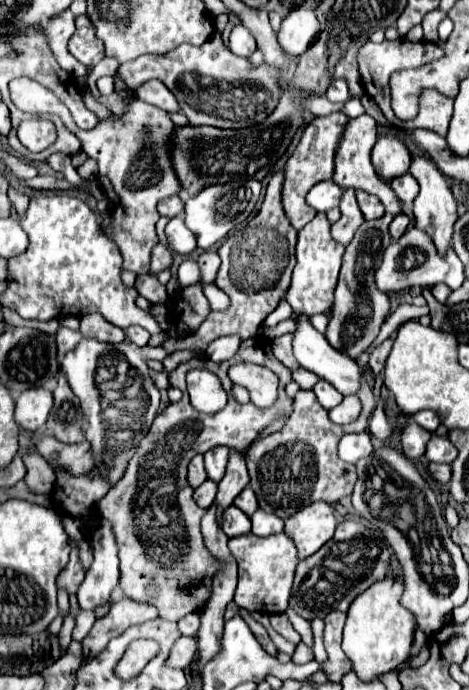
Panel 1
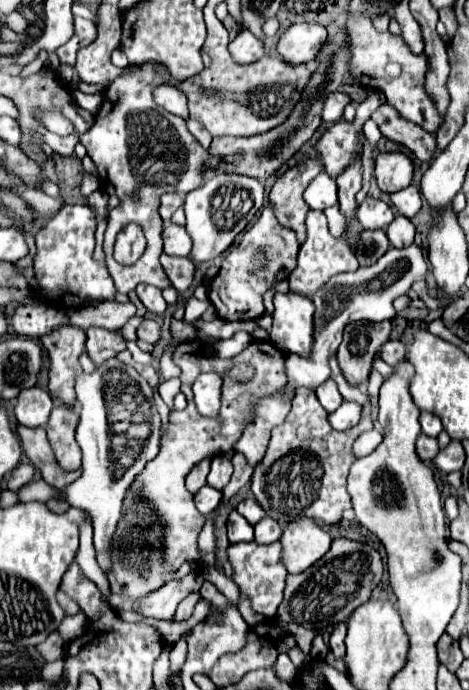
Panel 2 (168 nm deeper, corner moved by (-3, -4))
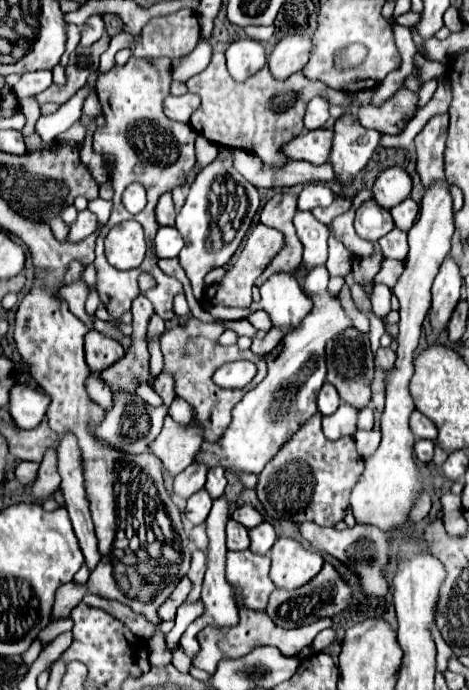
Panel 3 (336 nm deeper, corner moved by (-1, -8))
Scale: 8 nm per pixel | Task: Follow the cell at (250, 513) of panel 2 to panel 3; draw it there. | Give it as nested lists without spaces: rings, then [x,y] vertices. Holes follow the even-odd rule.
[[[242,505],[232,513],[232,519],[238,521],[240,525],[244,525],[246,529],[252,529],[256,525],[260,525],[264,521],[264,517],[252,507],[252,505]]]

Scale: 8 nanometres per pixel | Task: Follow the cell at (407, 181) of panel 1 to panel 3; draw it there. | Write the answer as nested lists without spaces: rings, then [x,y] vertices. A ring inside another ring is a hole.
[[[408,197],[408,199],[404,199],[400,205],[392,207],[390,213],[392,213],[394,225],[396,225],[398,229],[410,231],[410,227],[414,225],[414,221],[416,221],[416,217],[418,217],[418,203]]]

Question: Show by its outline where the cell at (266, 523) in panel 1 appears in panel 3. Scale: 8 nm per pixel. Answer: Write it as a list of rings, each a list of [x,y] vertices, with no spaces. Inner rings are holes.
[[[260,523],[258,527],[250,529],[250,551],[258,555],[266,555],[276,541],[276,531],[270,523]]]

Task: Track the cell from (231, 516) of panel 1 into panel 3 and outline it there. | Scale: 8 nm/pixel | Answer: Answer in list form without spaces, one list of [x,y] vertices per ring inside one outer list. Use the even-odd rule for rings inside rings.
[[[230,519],[228,525],[226,525],[226,535],[228,535],[228,549],[230,551],[248,549],[250,539],[248,539],[248,529],[244,525],[240,525],[234,519]]]

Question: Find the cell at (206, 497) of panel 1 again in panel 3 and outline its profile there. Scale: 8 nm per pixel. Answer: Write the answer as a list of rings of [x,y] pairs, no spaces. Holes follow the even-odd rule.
[[[200,489],[196,495],[192,495],[188,501],[186,501],[186,509],[184,509],[184,517],[192,523],[192,525],[200,525],[206,521],[208,513],[210,513],[210,507],[212,507],[212,497]]]

